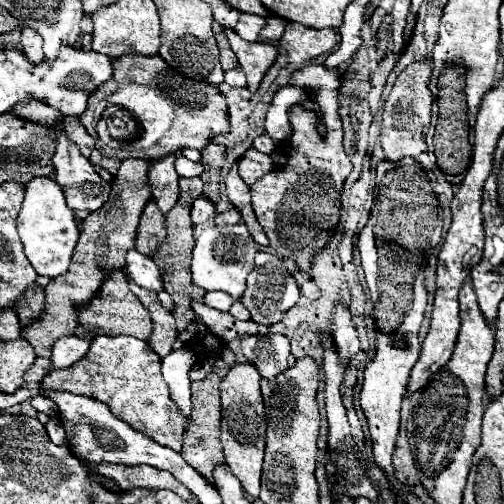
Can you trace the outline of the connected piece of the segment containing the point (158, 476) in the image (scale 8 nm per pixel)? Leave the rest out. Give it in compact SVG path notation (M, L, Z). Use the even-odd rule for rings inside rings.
M88 466L88 470L100 478L114 482L118 490L132 488L166 489L176 492L182 498L194 498L194 494L180 484L172 474L154 470L152 466Z

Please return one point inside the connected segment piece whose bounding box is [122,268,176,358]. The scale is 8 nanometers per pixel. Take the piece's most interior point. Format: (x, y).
(163, 336)

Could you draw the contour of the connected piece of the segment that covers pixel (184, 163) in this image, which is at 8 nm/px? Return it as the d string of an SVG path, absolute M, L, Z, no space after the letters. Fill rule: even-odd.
M188 158L176 160L176 172L180 178L196 178L202 174L202 170L204 170L204 166L200 162L192 162Z

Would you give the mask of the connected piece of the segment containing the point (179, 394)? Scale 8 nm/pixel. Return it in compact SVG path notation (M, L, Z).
M190 348L174 350L170 356L166 356L162 360L162 376L168 384L170 396L176 404L176 408L180 408L180 414L184 418L188 418L188 414L192 410L188 372L194 366L194 362L196 362L196 358L194 358L194 352L190 352Z

